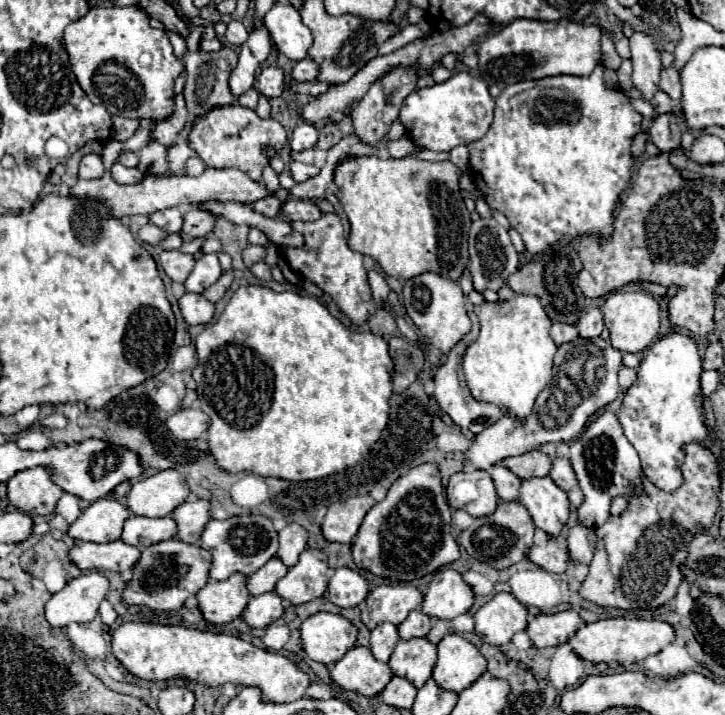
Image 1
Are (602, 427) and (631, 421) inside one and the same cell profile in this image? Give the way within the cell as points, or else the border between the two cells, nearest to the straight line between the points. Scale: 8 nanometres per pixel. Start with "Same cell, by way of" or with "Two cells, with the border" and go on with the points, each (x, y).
Two cells, with the border (617, 415), (627, 440), (633, 444), (638, 452), (642, 473)

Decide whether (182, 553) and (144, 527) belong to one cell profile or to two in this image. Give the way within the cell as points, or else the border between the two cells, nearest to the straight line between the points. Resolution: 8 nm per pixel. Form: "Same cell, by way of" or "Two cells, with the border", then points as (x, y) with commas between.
Two cells, with the border (142, 549), (149, 548), (149, 546), (152, 546), (153, 544), (163, 542), (163, 540), (170, 540), (171, 538), (177, 537)

